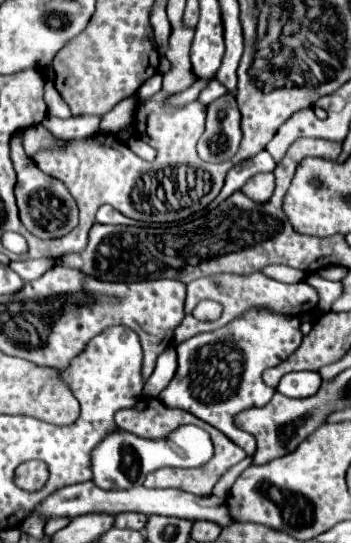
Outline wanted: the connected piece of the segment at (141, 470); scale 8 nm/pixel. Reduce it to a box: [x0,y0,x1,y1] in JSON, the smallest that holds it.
[92,425,214,489]

